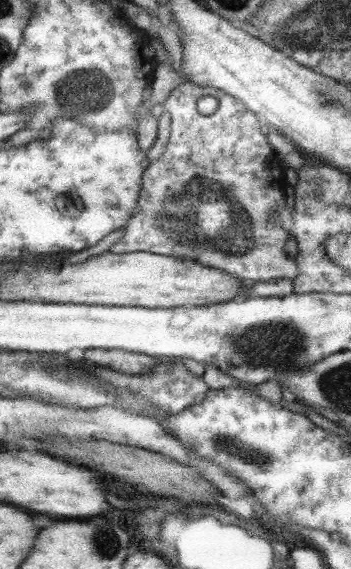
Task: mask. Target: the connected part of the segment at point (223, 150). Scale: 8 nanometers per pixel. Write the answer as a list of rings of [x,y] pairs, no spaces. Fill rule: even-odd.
[[[188,82],[182,83],[170,95],[170,98],[164,103],[165,110],[172,115],[172,131],[166,152],[158,160],[151,162],[150,167],[146,170],[144,178],[144,187],[142,190],[140,206],[136,210],[135,217],[127,226],[126,236],[119,243],[114,245],[112,251],[114,253],[132,253],[135,251],[150,251],[160,255],[174,255],[176,257],[184,257],[184,259],[194,259],[198,263],[204,263],[210,267],[215,267],[230,275],[234,275],[238,280],[244,280],[255,284],[258,281],[268,282],[272,280],[291,280],[294,281],[298,276],[298,265],[296,265],[296,257],[290,259],[284,250],[286,241],[289,239],[289,233],[284,230],[273,217],[276,207],[284,205],[284,189],[288,186],[286,182],[285,172],[282,169],[281,159],[277,155],[275,149],[268,143],[267,135],[260,129],[260,123],[255,112],[252,112],[245,103],[240,99],[236,99],[234,95],[228,95],[228,92],[216,87],[200,87],[198,83]],[[204,95],[213,95],[219,101],[218,108],[211,115],[202,115],[198,109],[198,103]]]

